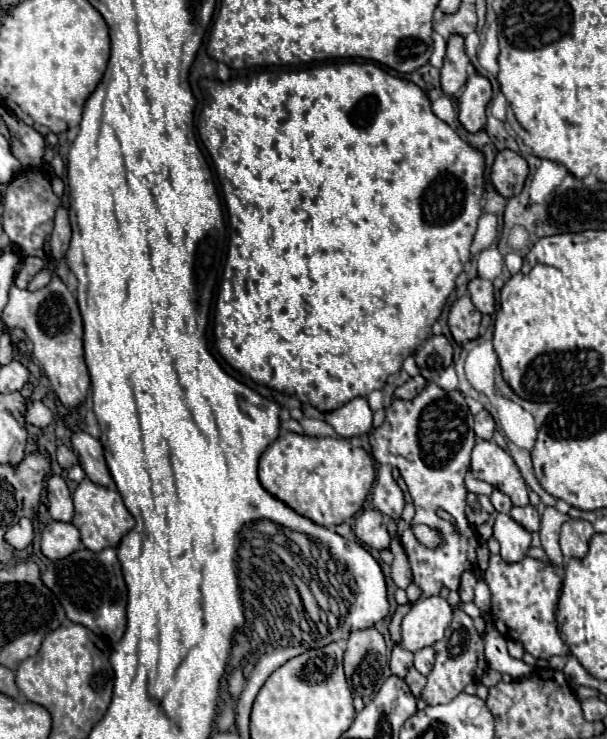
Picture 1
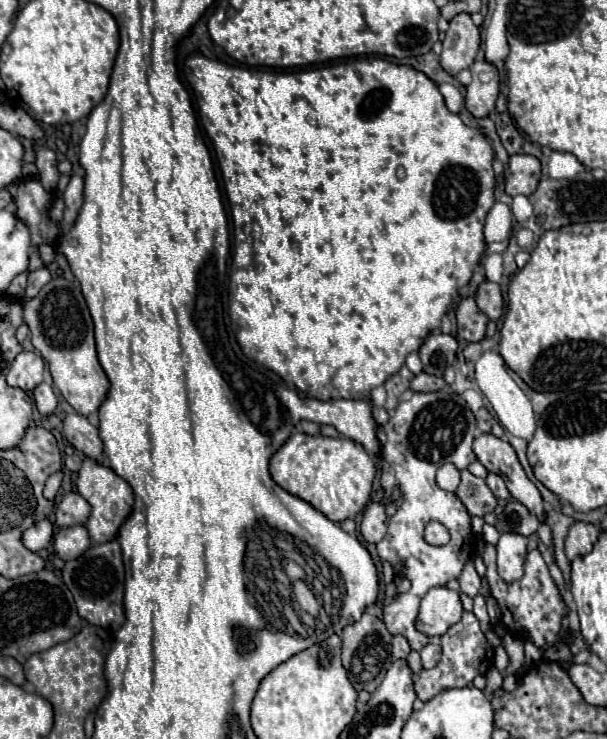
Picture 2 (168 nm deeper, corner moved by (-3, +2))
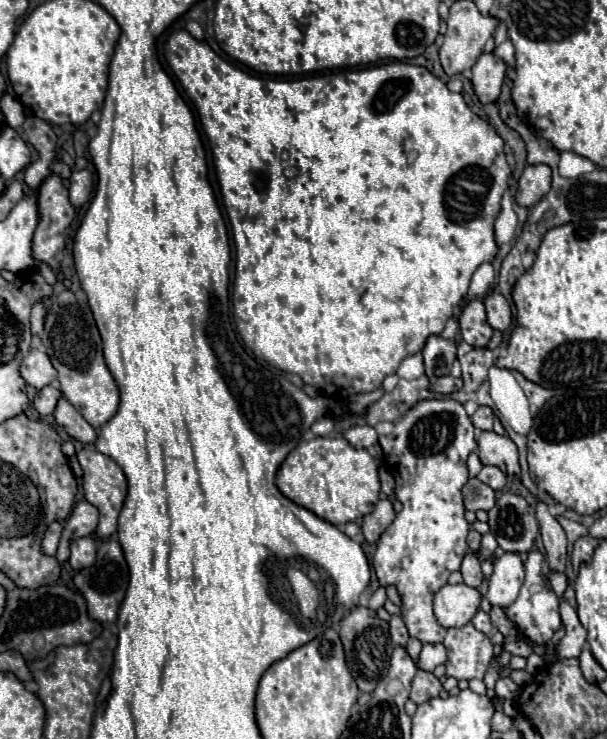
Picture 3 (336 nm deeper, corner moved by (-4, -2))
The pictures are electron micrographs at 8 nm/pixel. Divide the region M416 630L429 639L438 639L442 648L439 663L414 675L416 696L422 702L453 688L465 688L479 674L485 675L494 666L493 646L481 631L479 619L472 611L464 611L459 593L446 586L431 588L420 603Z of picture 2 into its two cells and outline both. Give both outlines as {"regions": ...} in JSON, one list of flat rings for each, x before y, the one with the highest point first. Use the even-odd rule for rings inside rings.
{"regions":[[[446,586,431,588,420,603,416,630,429,639,438,639,461,621,463,612,458,592]],[[464,611,461,621,453,624,438,640,442,648,439,663,434,668,424,669,419,675,414,675,415,693,422,702,428,702,444,690,465,688,476,676,485,675,494,666,494,648,487,642,479,619,472,611]]]}

